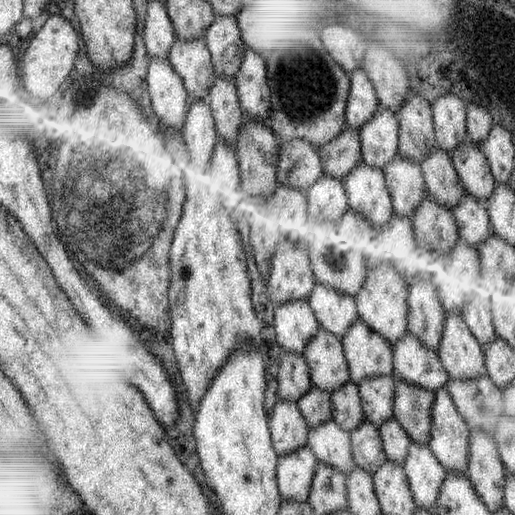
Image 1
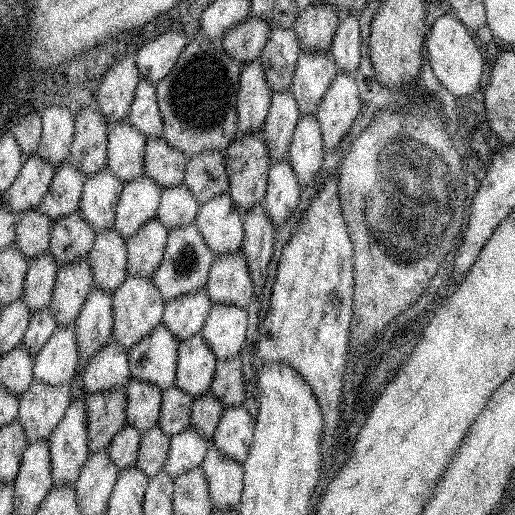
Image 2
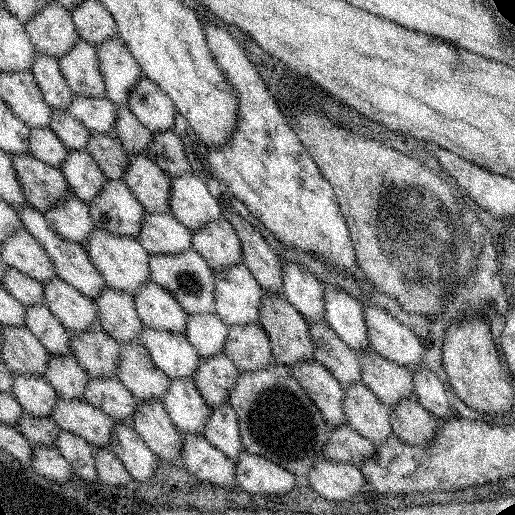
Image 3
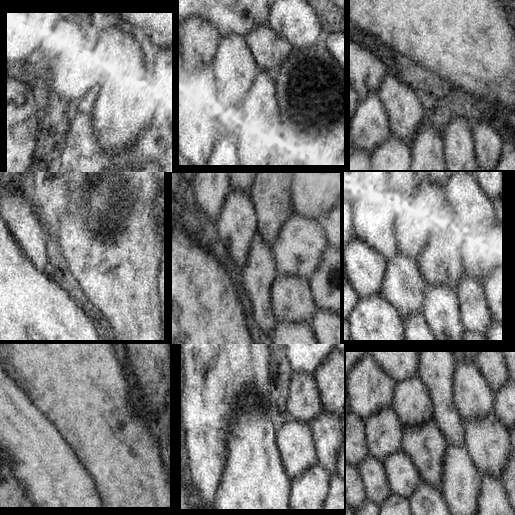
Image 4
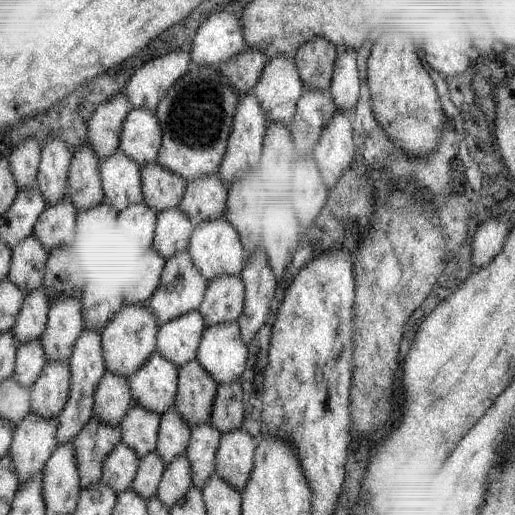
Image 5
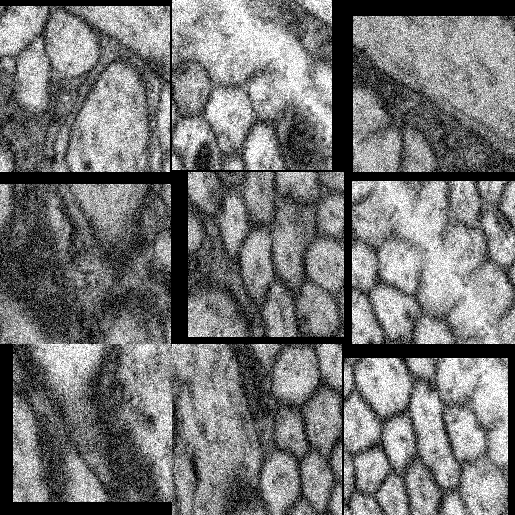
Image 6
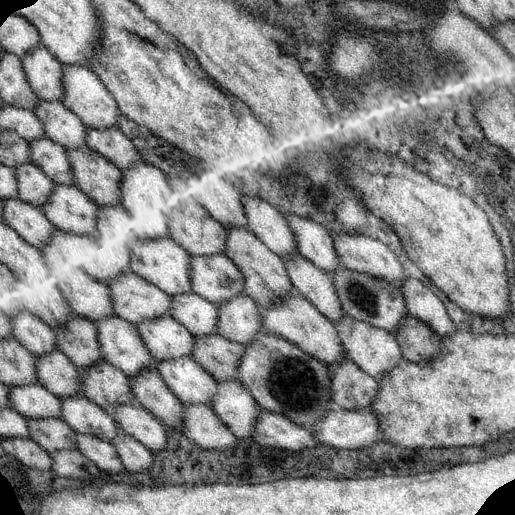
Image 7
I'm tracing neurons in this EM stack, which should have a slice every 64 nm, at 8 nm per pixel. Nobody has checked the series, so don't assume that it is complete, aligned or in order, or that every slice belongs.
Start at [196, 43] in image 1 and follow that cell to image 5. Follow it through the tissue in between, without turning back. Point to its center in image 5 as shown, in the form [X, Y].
[314, 109]

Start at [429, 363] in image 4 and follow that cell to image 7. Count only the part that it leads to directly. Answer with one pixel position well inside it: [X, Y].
[28, 264]

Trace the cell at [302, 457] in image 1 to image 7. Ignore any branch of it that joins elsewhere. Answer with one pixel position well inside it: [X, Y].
[44, 72]

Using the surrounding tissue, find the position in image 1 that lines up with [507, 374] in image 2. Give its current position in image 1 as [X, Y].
[14, 377]

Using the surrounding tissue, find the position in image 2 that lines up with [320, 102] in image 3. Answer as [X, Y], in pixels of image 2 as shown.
[385, 365]

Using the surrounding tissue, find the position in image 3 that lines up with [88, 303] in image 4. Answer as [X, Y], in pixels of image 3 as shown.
[385, 138]

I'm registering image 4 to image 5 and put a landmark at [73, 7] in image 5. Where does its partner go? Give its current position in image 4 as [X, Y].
[440, 1]

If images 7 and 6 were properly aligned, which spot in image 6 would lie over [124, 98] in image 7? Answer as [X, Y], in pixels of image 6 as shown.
[253, 470]

